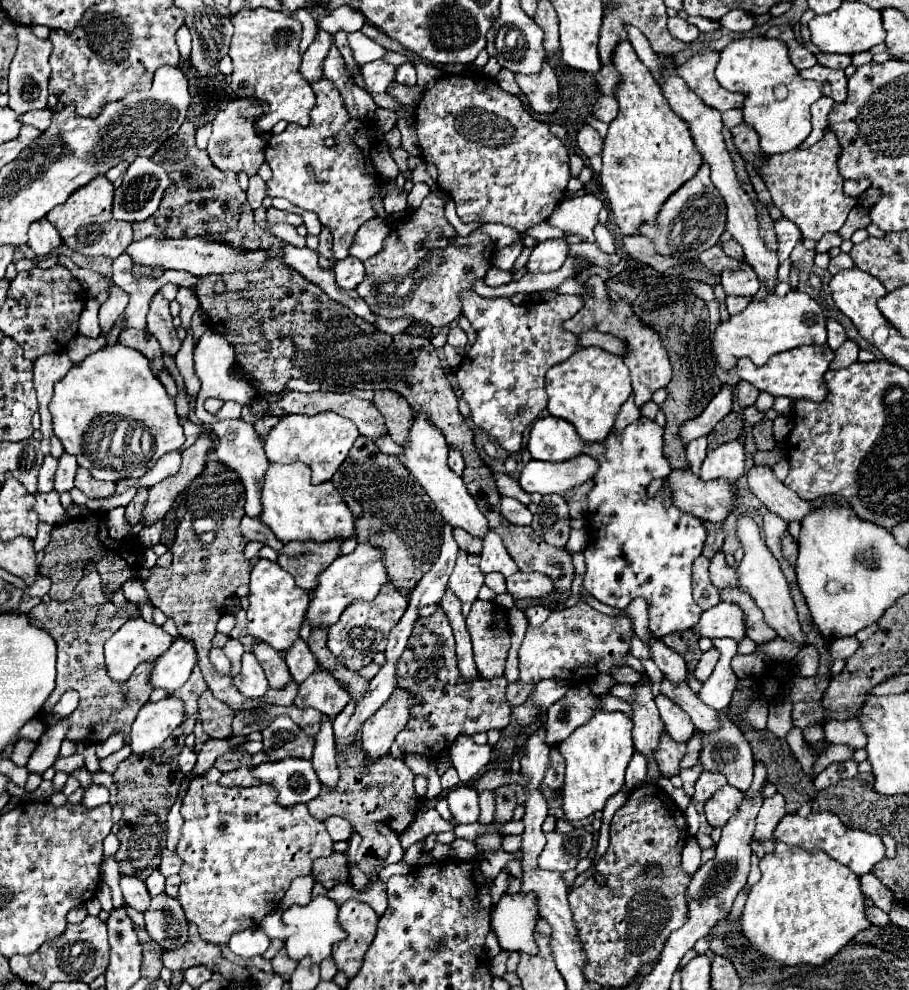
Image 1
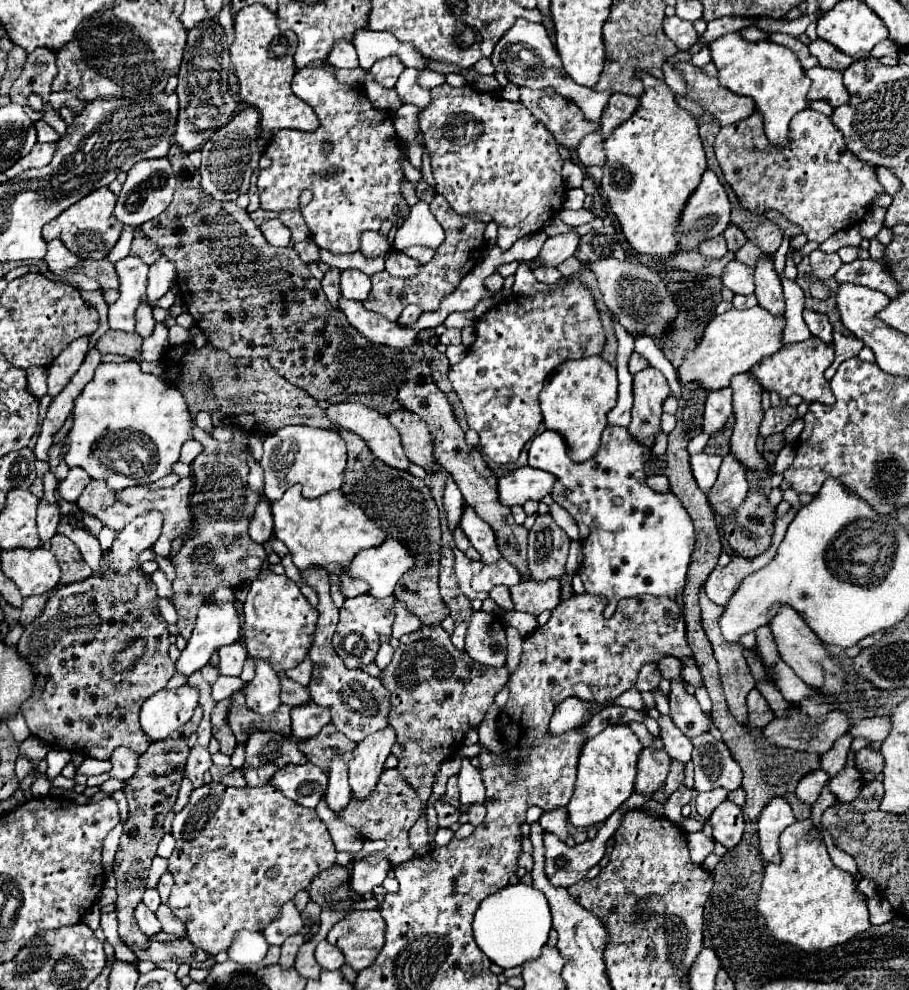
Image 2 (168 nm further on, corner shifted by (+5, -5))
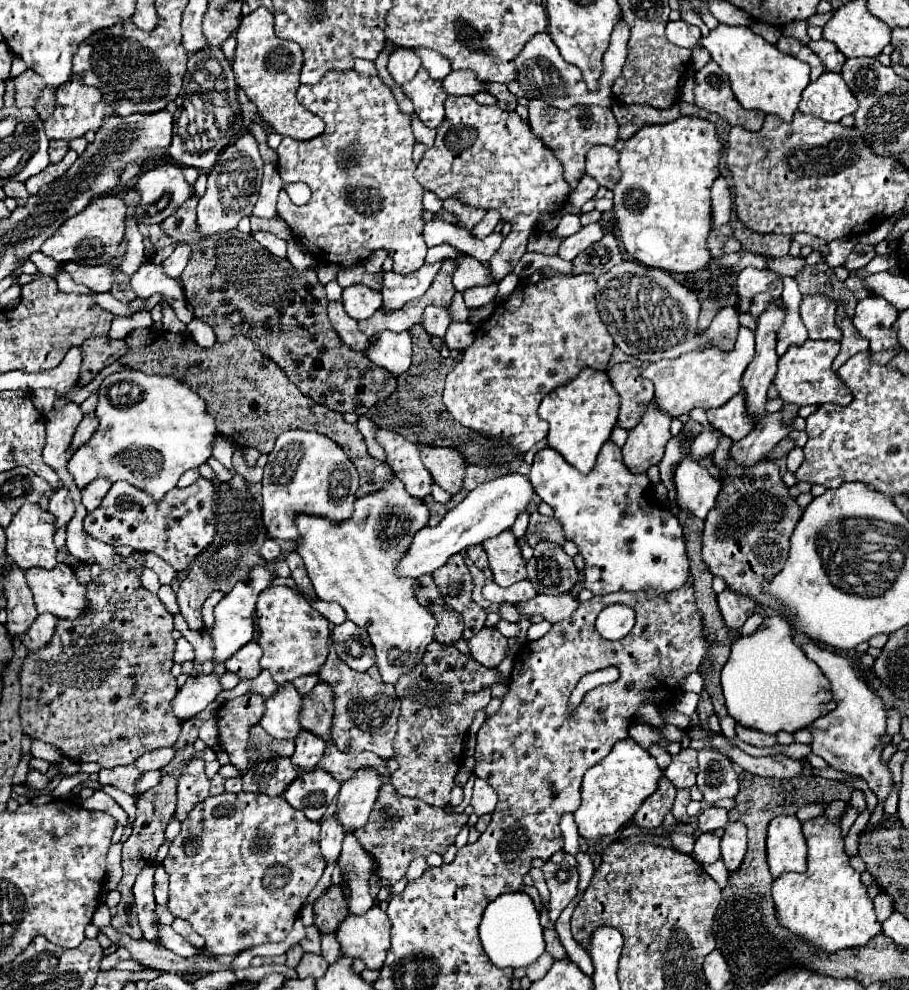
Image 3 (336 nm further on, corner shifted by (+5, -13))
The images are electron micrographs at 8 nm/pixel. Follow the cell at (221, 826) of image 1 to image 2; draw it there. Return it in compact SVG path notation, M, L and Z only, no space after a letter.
M208 783L208 785L202 785L198 789L192 791L190 795L190 801L188 805L176 813L174 817L174 823L172 823L172 835L176 839L176 849L172 853L172 857L168 859L168 871L172 873L174 877L174 887L172 887L172 893L170 893L170 899L168 899L168 907L174 911L174 915L178 919L182 919L188 927L188 939L204 949L208 955L216 955L220 951L228 951L236 933L246 929L246 931L264 931L272 921L276 921L280 917L280 909L286 901L290 901L298 891L306 889L312 879L324 871L324 869L330 869L334 865L334 859L336 859L336 849L330 841L330 833L326 829L326 825L322 823L322 819L316 815L316 811L312 809L306 809L306 807L300 807L298 803L290 801L288 797L284 797L284 793L274 787L274 785L262 785L262 787L244 787L244 789L236 789L236 787L226 787L222 783Z

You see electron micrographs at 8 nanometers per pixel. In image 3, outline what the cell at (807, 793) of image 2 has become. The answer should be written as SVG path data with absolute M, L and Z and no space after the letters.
M824 801L806 803L806 805L802 805L802 807L798 809L796 817L798 817L798 821L800 821L800 823L804 823L804 821L808 821L808 819L812 819L812 817L820 817L820 815L824 813L824 807L826 807L826 803L824 803Z

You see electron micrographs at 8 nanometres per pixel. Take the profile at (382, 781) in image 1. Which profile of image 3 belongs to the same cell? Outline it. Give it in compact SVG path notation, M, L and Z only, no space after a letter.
M390 783L380 787L380 797L370 813L368 823L362 829L356 829L354 835L362 843L362 847L374 857L376 871L384 885L394 885L404 877L406 867L416 857L428 857L432 851L444 855L446 847L454 843L458 831L468 823L468 815L464 813L444 813L442 809L430 807L418 799L402 797Z

